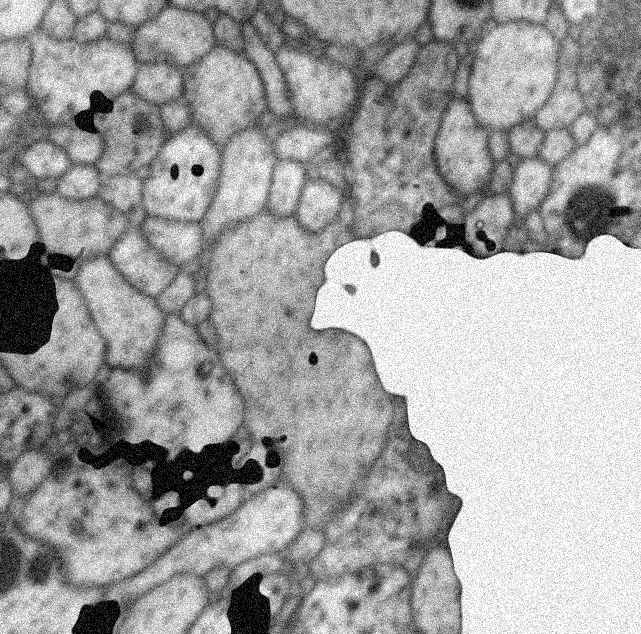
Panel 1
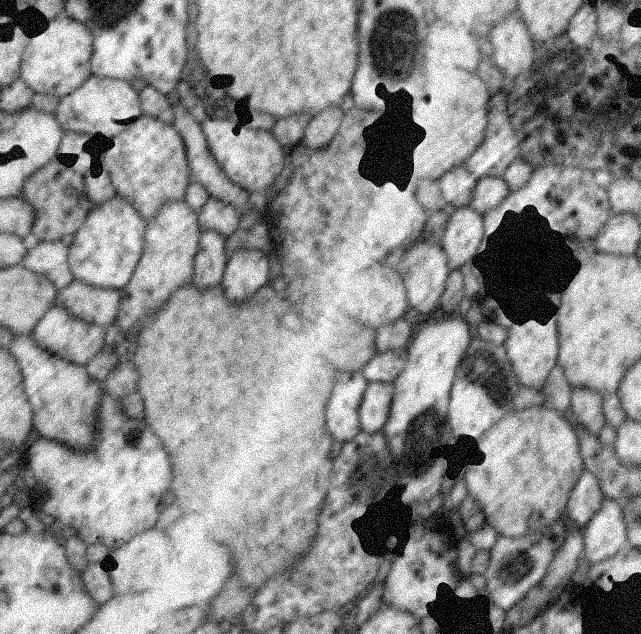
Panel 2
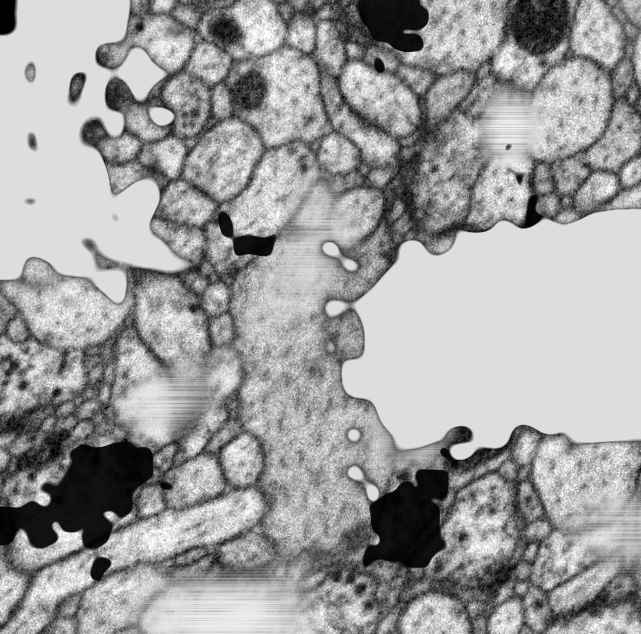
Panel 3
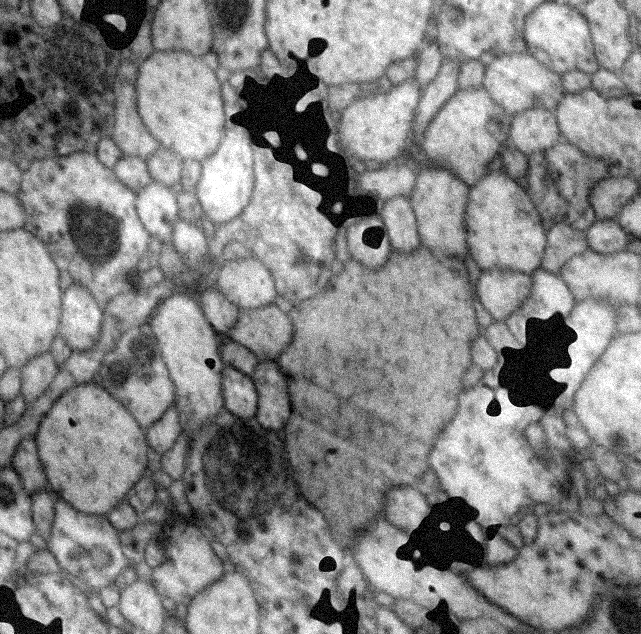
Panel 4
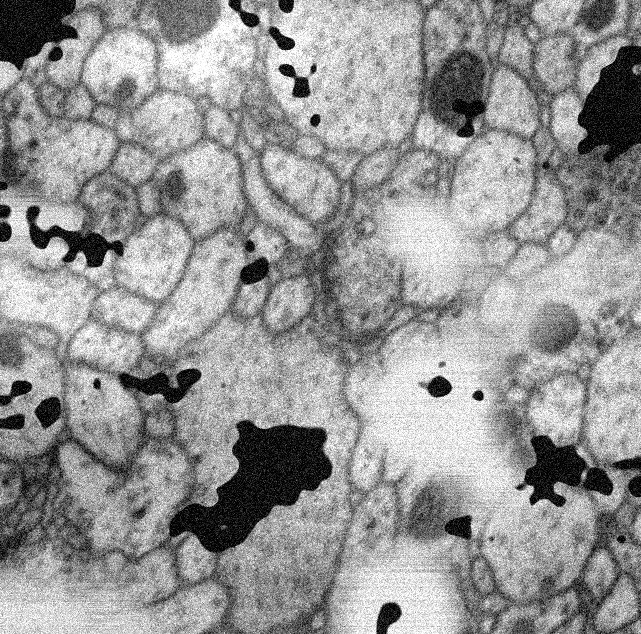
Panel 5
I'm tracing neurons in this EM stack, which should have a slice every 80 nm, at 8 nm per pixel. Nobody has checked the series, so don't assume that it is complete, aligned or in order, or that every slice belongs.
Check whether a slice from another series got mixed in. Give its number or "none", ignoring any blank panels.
none

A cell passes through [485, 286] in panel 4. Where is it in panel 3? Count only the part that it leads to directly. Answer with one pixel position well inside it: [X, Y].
[180, 203]

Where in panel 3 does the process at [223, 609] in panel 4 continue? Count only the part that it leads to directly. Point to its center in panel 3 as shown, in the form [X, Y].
[436, 631]

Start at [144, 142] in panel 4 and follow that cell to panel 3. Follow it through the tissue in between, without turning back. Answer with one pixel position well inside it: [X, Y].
[625, 136]

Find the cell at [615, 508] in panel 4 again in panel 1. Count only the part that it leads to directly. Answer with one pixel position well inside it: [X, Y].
[29, 473]

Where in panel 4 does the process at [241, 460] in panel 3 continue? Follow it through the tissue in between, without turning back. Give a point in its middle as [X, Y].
[407, 508]

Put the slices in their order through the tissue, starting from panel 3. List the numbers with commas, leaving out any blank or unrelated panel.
3, 5, 2, 1, 4

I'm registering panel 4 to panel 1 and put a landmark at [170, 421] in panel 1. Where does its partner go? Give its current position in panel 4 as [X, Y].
[504, 471]

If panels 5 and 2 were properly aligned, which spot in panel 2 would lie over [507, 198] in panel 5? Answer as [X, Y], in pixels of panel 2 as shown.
[461, 140]

